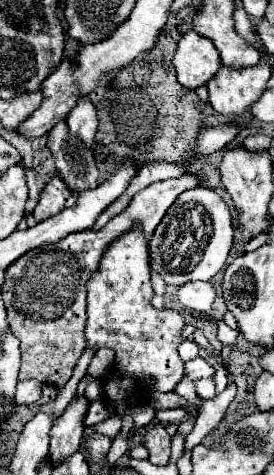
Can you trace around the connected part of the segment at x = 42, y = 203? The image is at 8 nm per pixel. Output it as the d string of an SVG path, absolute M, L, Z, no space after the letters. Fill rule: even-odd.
M53 176L47 186L41 190L41 198L39 198L39 204L33 212L35 220L41 222L45 218L51 218L55 214L59 214L61 210L65 210L67 206L73 206L75 204L75 198L77 194L73 194L65 182L59 178L59 176Z

